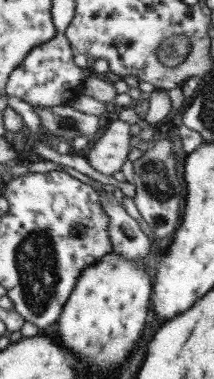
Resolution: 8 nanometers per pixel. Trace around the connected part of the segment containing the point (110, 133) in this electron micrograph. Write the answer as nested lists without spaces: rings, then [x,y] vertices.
[[[123,119],[103,129],[99,139],[92,143],[85,155],[89,165],[104,175],[118,173],[130,155],[130,137],[135,130]]]

